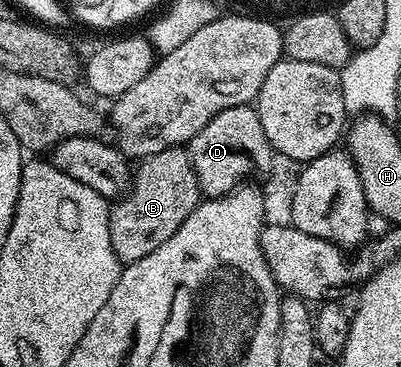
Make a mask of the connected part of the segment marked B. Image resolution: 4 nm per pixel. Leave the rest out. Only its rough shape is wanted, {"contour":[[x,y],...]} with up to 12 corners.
{"contour":[[184,146],[135,167],[108,212],[121,263],[150,256],[202,195]]}

